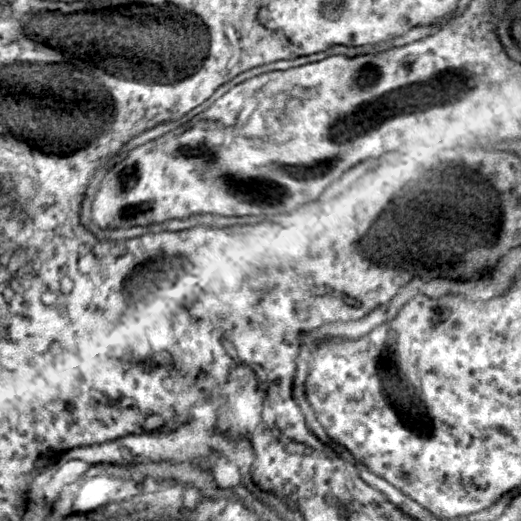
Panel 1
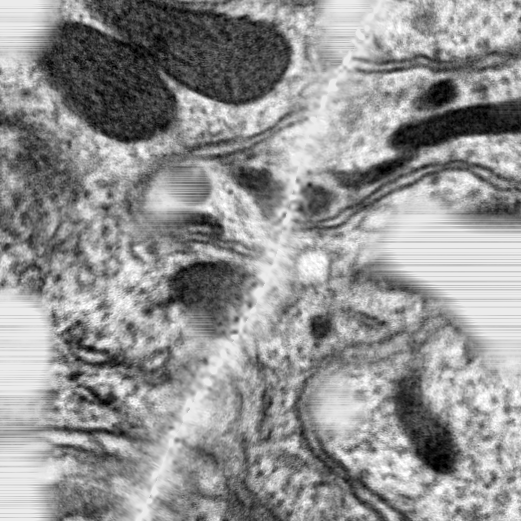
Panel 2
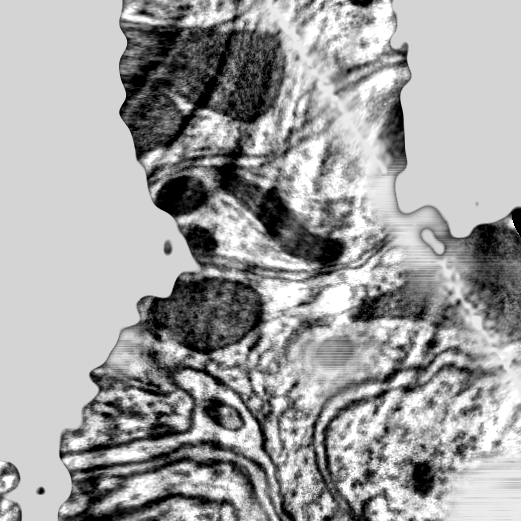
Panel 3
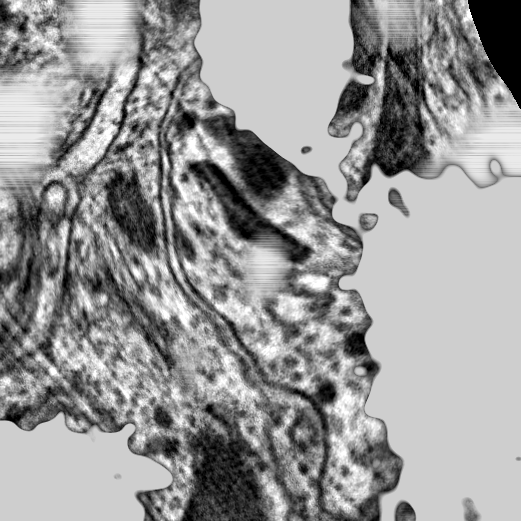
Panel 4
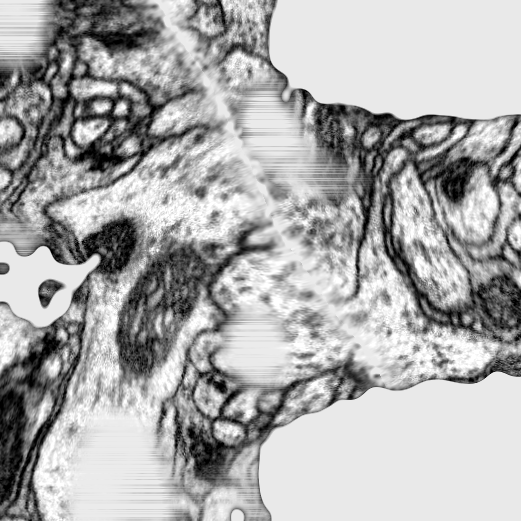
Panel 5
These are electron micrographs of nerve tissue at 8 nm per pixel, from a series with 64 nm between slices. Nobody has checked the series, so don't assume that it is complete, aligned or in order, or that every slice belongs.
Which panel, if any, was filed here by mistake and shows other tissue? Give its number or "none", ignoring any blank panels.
5

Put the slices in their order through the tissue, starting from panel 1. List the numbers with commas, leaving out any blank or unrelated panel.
1, 2, 3, 4

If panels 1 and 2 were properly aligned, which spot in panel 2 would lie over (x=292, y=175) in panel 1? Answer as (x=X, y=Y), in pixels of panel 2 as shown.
(x=343, y=182)

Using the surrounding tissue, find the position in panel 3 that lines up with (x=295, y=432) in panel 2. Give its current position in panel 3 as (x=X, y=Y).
(x=308, y=461)

